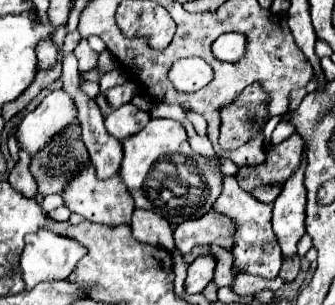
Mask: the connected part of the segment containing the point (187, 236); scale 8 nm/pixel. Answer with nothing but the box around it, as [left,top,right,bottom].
[174,211,234,255]

